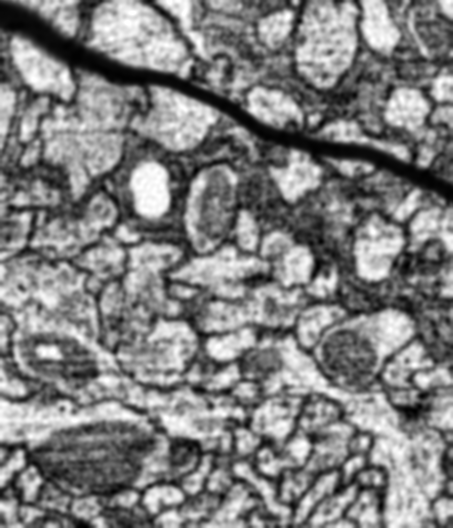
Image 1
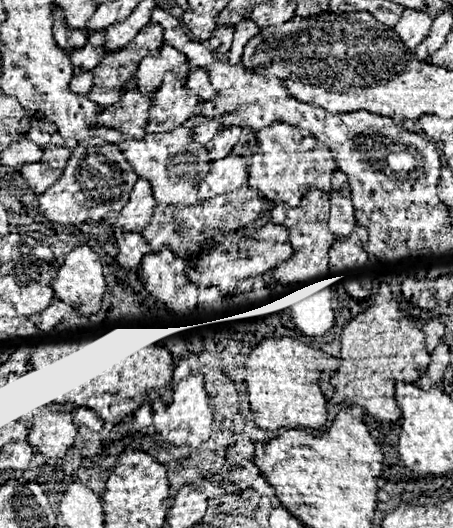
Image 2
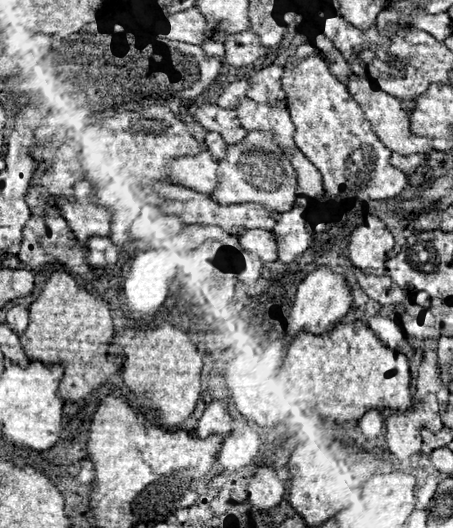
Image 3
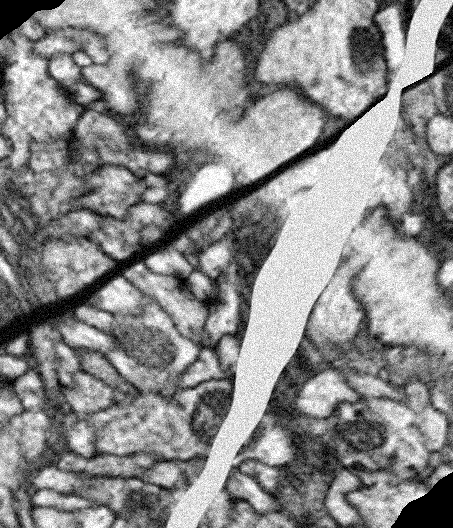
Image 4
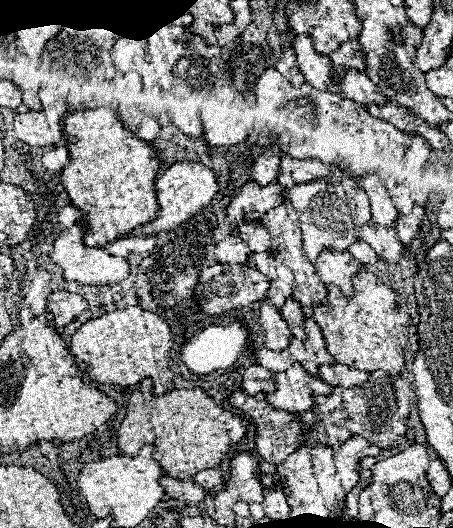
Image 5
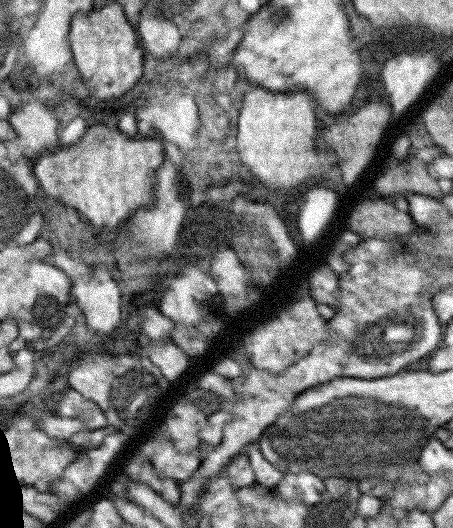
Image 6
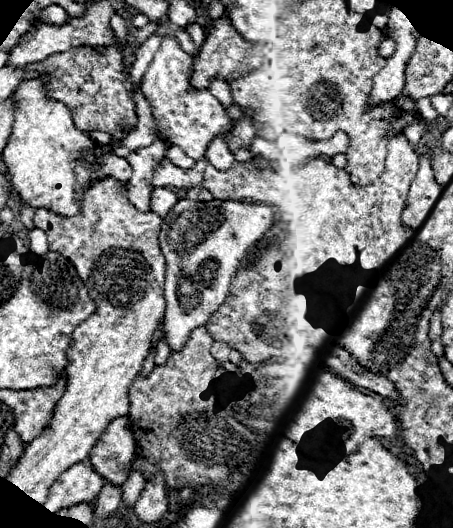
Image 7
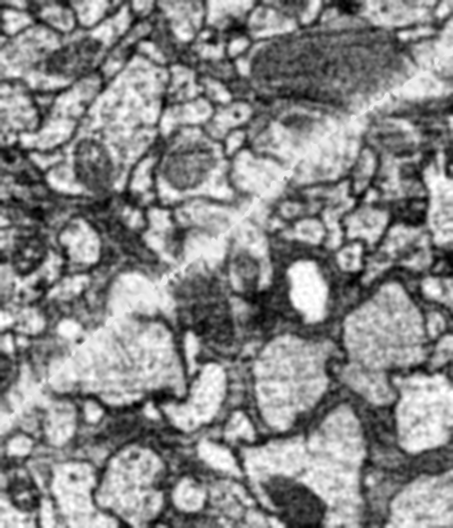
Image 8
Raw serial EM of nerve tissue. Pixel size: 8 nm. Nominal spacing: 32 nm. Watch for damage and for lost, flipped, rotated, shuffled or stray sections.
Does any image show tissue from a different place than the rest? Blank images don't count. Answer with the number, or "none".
7

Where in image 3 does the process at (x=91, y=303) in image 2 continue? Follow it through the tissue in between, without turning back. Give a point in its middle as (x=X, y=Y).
(x=370, y=241)

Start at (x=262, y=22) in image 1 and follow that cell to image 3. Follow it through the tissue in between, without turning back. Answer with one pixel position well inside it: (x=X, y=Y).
(x=265, y=491)

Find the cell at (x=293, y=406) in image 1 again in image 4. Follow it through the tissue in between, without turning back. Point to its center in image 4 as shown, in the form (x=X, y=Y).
(x=92, y=393)

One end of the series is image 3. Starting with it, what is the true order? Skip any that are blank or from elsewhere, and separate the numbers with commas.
3, 8, 5, 4, 6, 2, 1

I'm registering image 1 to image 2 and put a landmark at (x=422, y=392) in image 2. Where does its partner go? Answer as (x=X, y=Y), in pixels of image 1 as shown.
(x=50, y=93)

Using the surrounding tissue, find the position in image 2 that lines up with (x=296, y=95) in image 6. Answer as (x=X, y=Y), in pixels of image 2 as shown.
(x=308, y=422)

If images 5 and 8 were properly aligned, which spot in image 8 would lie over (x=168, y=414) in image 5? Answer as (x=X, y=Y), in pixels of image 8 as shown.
(x=364, y=355)

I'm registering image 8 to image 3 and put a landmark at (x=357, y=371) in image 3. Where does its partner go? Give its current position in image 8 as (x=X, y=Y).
(x=106, y=355)

